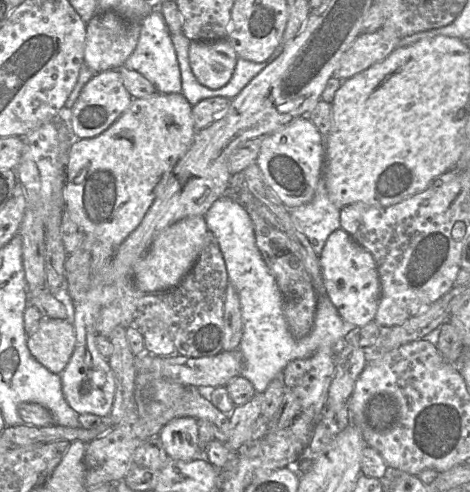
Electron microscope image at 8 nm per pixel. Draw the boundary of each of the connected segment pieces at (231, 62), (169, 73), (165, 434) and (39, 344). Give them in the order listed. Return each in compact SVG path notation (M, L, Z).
M228 39L192 41L189 63L197 80L210 89L219 89L231 79L239 56Z
M153 10L141 21L137 46L123 66L142 74L155 85L159 93L182 92L181 72L175 47L160 10Z
M193 417L175 418L161 429L158 436L170 459L190 461L202 456L197 420Z
M42 318L35 333L28 337L32 356L50 372L61 374L76 343L74 326L68 319Z

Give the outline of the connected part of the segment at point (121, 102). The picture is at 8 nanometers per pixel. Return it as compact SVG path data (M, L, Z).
M109 69L96 73L87 82L72 109L62 113L62 118L69 121L75 139L94 138L107 130L129 107L132 100L120 70Z

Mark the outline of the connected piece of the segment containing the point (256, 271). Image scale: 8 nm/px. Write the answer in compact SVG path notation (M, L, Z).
M223 195L216 200L204 215L207 228L219 242L219 246L225 261L229 282L238 293L242 315L242 338L239 350L242 356L243 366L240 375L248 379L256 393L263 394L269 383L276 377L281 376L286 365L295 359L310 357L320 346L341 345L345 335L352 330L353 324L344 321L338 309L333 305L325 291L321 291L313 283L317 294L317 305L314 323L311 332L303 337L296 338L289 329L283 311L283 298L277 285L276 279L264 262L255 242L255 233L252 220L245 207L234 196Z

